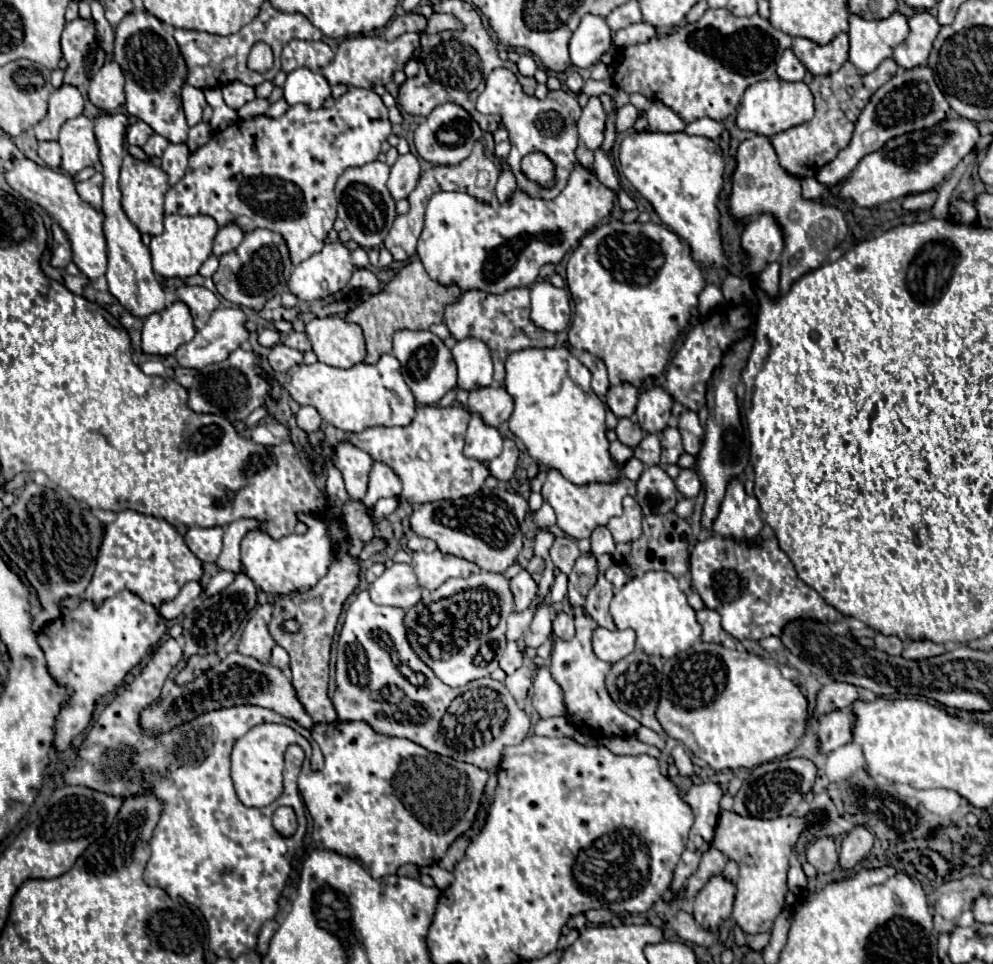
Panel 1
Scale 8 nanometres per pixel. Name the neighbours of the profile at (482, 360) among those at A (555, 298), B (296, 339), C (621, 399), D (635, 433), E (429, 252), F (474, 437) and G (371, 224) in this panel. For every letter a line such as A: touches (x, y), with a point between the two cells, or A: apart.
A: apart
B: apart
C: apart
D: apart
E: apart
F: apart
G: apart

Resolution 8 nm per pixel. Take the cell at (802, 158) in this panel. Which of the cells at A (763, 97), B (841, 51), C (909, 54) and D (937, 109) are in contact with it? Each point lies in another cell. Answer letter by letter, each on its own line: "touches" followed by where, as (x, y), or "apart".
A: touches (802, 122)
B: touches (832, 72)
C: touches (895, 62)
D: touches (855, 123)

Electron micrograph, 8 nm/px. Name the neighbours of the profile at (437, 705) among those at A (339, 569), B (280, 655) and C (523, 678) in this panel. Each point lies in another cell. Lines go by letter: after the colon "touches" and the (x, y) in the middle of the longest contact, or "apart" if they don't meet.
A: touches (334, 708)
B: apart
C: touches (511, 694)

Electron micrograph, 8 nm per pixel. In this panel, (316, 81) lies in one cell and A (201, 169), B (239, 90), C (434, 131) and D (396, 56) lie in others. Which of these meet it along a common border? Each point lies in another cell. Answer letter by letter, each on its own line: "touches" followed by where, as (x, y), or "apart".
A: touches (306, 105)
B: apart
C: apart
D: touches (325, 78)

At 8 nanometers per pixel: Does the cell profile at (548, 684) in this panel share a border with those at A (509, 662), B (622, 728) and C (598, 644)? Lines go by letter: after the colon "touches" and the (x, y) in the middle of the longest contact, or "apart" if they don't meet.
A: apart
B: touches (559, 686)
C: apart

